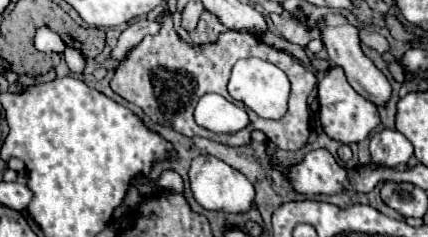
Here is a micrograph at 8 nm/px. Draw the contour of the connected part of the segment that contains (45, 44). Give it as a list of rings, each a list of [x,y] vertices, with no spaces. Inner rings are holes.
[[[41,27],[41,29],[37,29],[37,35],[35,35],[35,47],[37,47],[39,51],[63,53],[65,43],[61,41],[61,37],[59,37],[57,33],[53,33],[53,31],[47,29],[47,27]]]

